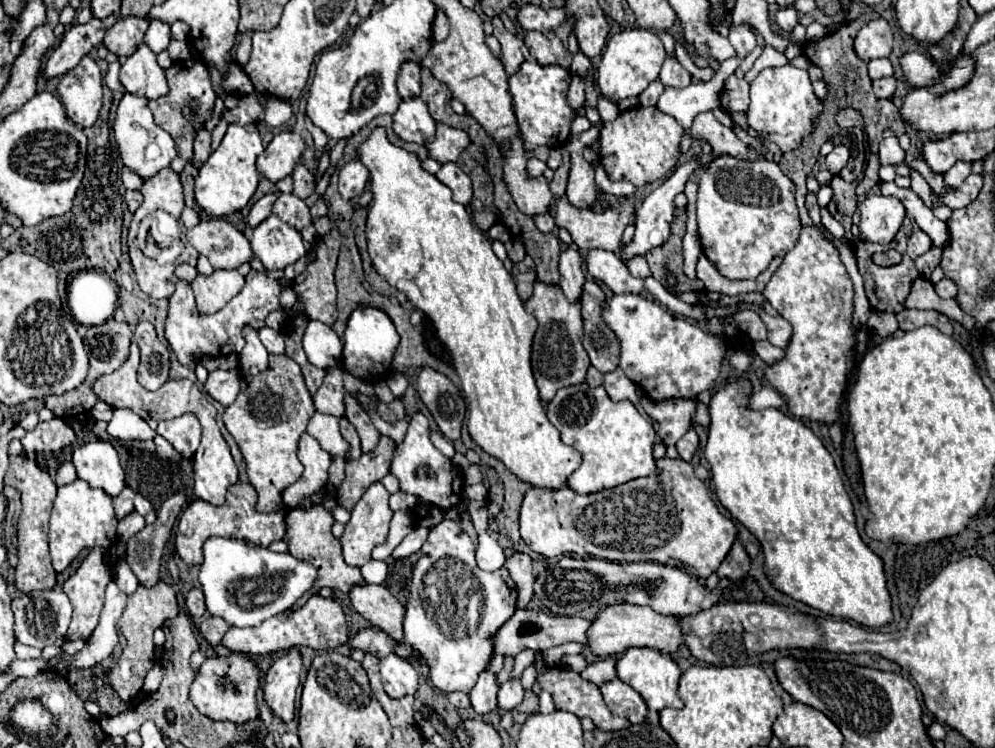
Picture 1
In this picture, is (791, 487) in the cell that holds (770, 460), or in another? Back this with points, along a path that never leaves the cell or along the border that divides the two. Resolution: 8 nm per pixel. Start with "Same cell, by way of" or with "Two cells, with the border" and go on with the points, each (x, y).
Same cell, by way of (788, 476)

